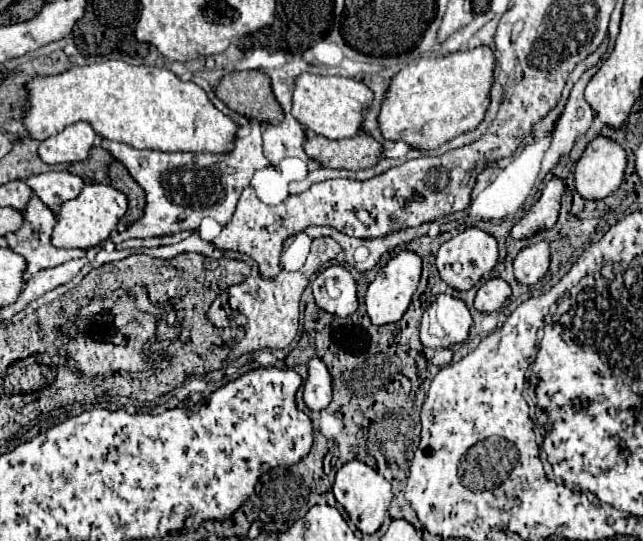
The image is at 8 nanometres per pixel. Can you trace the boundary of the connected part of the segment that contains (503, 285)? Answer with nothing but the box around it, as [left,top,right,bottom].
[475,279,511,313]

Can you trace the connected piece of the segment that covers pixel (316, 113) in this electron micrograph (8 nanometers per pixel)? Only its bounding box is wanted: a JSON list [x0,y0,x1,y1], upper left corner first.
[293,73,373,139]

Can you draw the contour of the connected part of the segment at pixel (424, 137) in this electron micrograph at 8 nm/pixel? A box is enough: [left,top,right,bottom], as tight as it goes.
[379,45,495,151]

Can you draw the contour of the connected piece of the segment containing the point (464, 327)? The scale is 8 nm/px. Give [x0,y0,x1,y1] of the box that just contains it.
[421,295,471,349]

